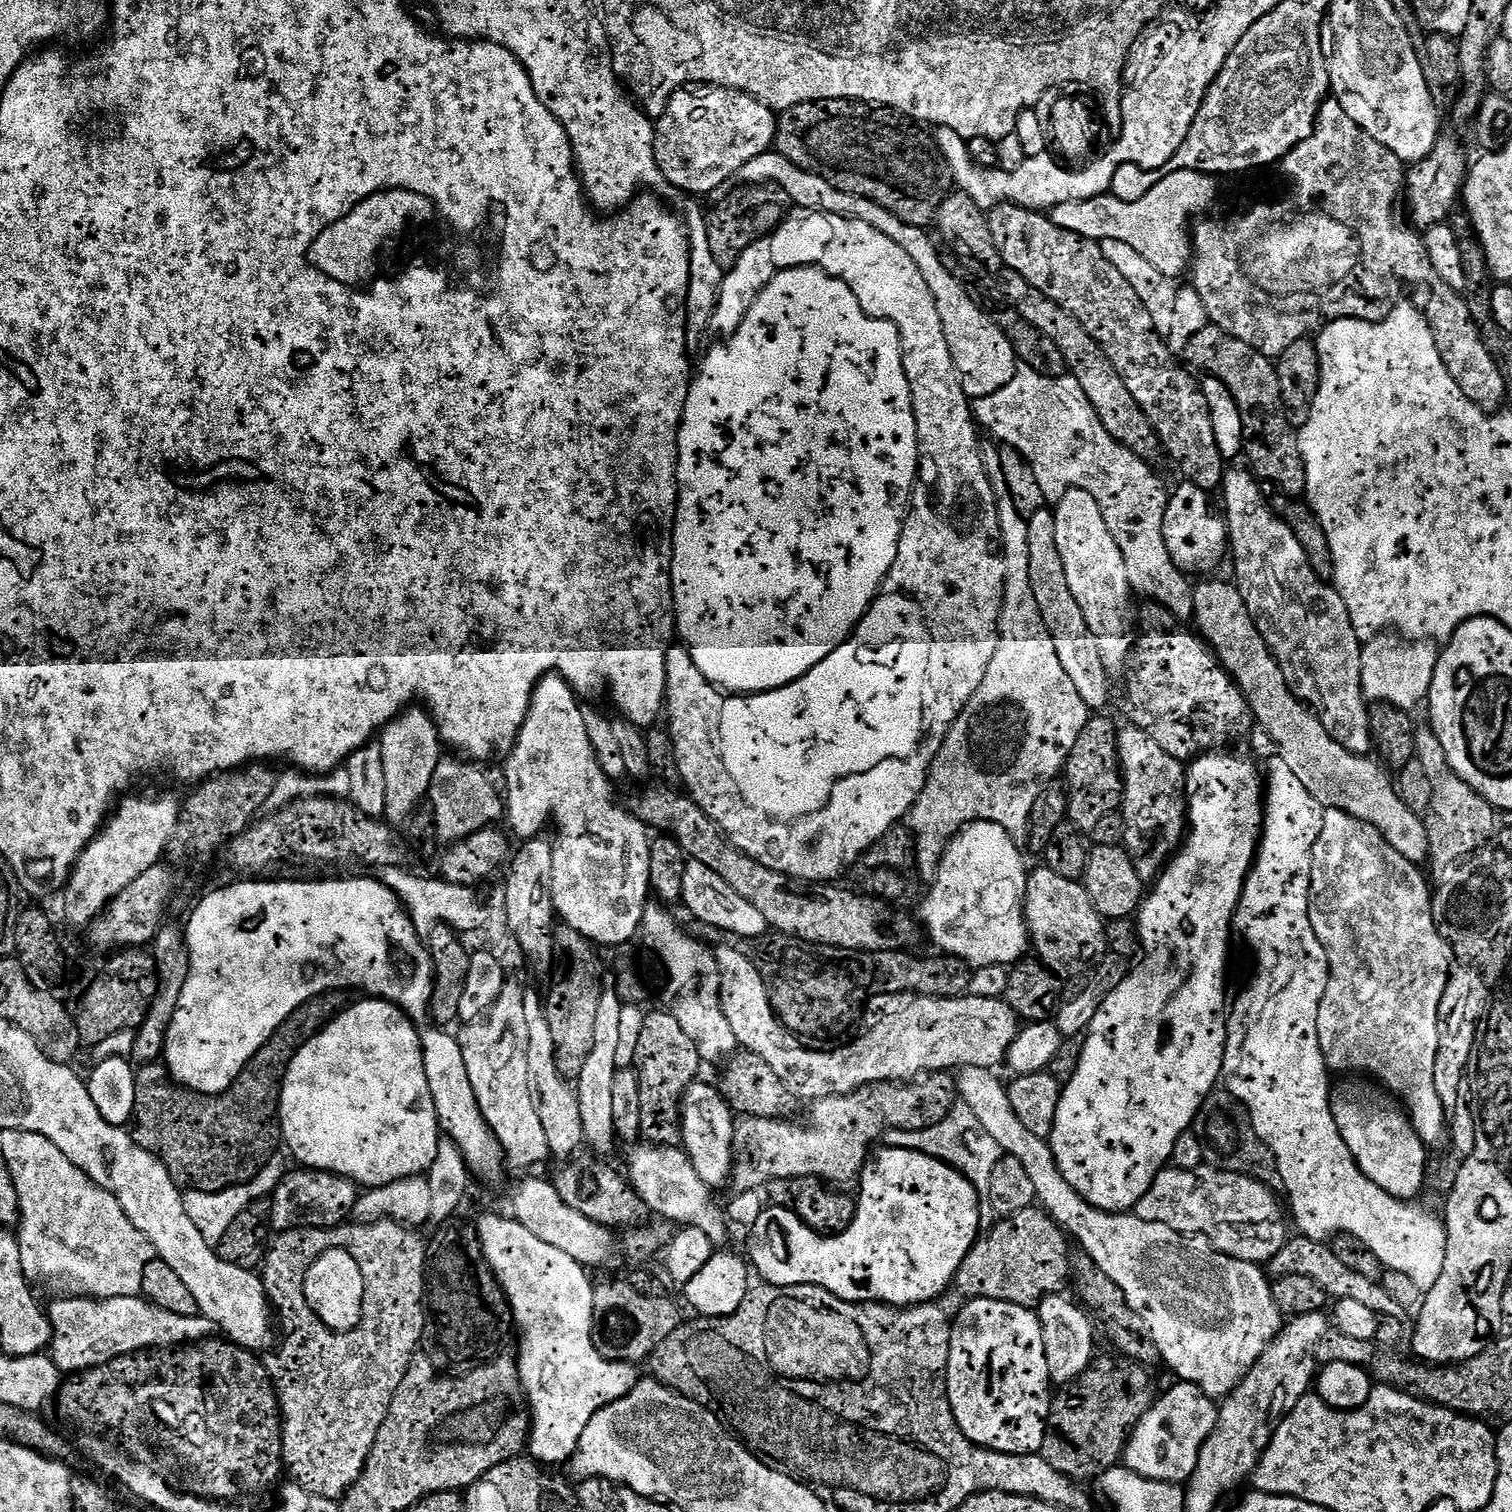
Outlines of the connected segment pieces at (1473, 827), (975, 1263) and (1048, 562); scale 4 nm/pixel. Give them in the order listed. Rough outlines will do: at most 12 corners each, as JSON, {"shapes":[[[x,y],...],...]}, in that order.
{"shapes":[[[1430,726],[1427,863],[1440,878],[1492,839],[1496,810],[1448,765]],[[1033,1206],[997,1219],[954,1281],[1035,1309],[1069,1287],[1070,1240]],[[1055,515],[1027,517],[1030,585],[1062,670],[1107,709],[1098,636],[1066,586]]]}

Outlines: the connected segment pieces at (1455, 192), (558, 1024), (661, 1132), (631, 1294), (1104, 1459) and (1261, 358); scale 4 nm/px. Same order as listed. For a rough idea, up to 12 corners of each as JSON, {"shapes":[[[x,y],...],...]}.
{"shapes":[[[1456,131],[1405,171],[1409,223],[1426,232],[1452,216],[1469,170]],[[557,927],[568,969],[544,1009],[558,1074],[576,1082],[594,1045],[597,949]],[[648,1012],[639,1035],[645,1141],[677,1139],[702,1061],[678,1018]],[[596,1288],[592,1341],[640,1366],[682,1323],[670,1297]],[[1093,1359],[1057,1391],[1040,1455],[1078,1482],[1119,1465],[1158,1396],[1151,1371]],[[1215,326],[1185,365],[1238,402],[1247,467],[1277,493],[1308,487],[1275,363]]]}

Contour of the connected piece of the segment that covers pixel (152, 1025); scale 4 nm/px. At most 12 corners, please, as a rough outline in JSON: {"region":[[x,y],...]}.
{"region":[[165,925],[152,943],[160,986],[137,1029],[131,1059],[157,1063],[189,977],[183,931]]}

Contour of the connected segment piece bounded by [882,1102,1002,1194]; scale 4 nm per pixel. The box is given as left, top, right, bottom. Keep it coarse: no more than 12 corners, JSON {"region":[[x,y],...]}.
{"region":[[962,1102],[938,1126],[886,1132],[962,1172],[981,1194],[1002,1155]]}

